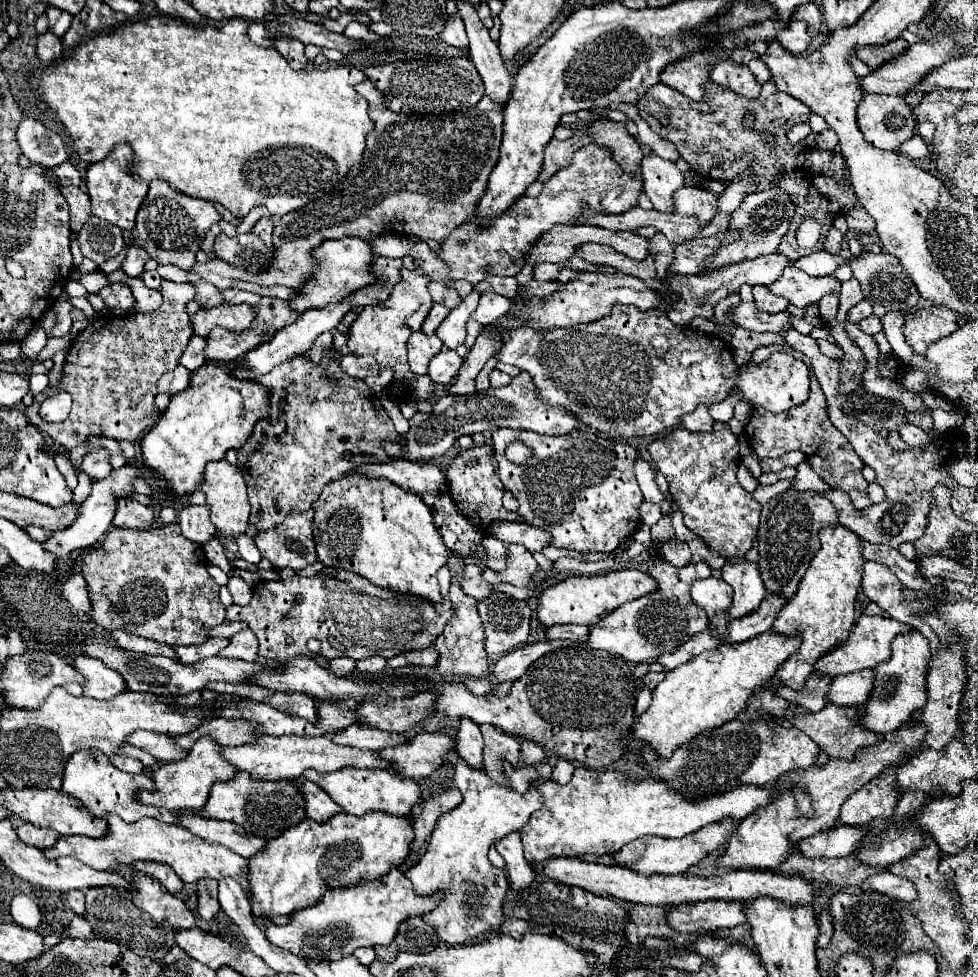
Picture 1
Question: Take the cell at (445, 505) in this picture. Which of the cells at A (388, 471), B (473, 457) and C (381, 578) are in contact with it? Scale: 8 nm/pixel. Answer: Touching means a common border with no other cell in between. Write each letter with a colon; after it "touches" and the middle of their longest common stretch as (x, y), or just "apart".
A: touches (433, 493)
B: touches (464, 515)
C: touches (433, 523)

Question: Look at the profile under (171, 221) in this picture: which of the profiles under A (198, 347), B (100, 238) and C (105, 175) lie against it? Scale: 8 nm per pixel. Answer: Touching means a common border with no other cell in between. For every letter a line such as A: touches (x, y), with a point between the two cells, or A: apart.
A: apart
B: touches (123, 238)
C: touches (137, 210)

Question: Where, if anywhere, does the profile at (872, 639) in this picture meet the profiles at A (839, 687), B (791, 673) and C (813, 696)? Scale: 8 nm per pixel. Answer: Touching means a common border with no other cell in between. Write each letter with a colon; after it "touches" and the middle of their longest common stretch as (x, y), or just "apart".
A: touches (853, 671)
B: touches (838, 645)
C: touches (823, 673)

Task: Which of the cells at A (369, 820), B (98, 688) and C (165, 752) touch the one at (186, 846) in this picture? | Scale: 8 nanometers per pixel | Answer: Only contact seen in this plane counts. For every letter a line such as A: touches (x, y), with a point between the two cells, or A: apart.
A: touches (248, 879)
B: apart
C: apart

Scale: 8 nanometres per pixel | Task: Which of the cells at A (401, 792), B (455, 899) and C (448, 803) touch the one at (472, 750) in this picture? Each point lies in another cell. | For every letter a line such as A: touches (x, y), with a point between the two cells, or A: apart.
A: apart
B: touches (466, 761)
C: apart

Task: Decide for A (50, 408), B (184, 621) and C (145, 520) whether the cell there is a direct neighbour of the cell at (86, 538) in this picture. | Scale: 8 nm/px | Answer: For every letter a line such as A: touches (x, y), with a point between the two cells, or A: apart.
A: apart
B: touches (98, 541)
C: touches (116, 509)

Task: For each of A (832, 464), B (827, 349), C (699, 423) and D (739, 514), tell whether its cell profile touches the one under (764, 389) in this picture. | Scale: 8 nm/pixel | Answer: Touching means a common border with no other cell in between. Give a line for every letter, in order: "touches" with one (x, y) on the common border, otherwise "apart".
A: touches (794, 405)
B: apart
C: touches (691, 412)
D: touches (665, 432)

